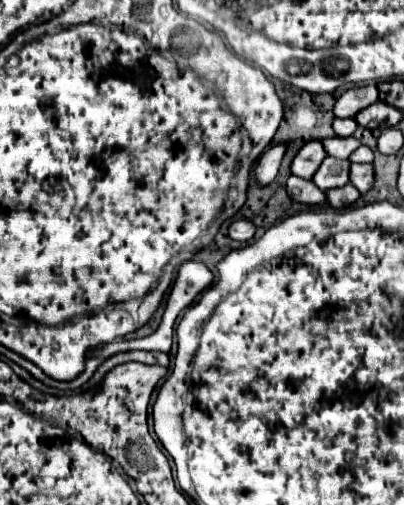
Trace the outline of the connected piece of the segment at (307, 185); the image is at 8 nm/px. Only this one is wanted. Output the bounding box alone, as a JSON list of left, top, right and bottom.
[286,176,326,204]

